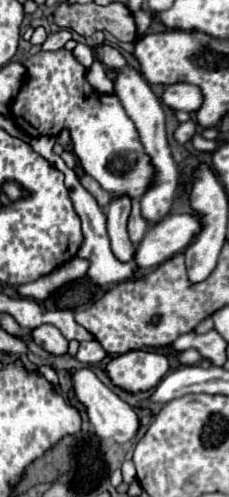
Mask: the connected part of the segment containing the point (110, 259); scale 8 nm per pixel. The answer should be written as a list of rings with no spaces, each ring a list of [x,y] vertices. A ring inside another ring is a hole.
[[[43,136],[31,138],[31,146],[33,146],[35,152],[39,152],[41,156],[45,156],[55,168],[59,168],[59,170],[65,174],[65,186],[67,186],[69,192],[71,192],[71,200],[73,200],[75,210],[77,210],[77,214],[79,214],[79,218],[81,218],[81,224],[83,224],[83,244],[81,244],[77,256],[81,256],[81,258],[85,258],[85,260],[91,262],[87,276],[89,276],[95,284],[99,284],[99,286],[105,286],[105,284],[111,284],[111,282],[125,282],[125,280],[135,278],[137,264],[123,264],[123,262],[119,262],[119,260],[113,256],[111,246],[109,246],[109,236],[107,236],[107,214],[105,214],[103,208],[97,204],[97,200],[81,186],[81,182],[79,182],[75,170],[71,170],[71,168],[59,158],[59,155],[53,154],[53,144],[43,142]]]

